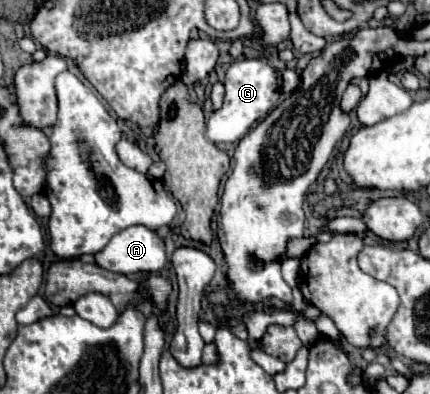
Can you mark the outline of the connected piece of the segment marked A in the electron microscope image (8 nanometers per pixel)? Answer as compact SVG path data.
M144 226L118 232L94 258L100 268L124 275L160 272L166 264L164 242Z

